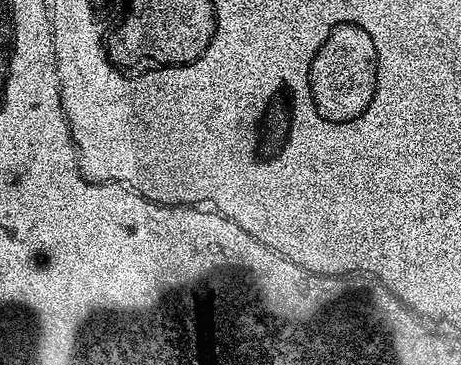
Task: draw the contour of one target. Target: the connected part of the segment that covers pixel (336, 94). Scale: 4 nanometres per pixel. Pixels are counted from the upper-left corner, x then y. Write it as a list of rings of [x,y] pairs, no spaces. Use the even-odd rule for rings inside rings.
[[[338,20],[335,26],[328,30],[329,38],[323,44],[321,52],[313,57],[315,69],[318,72],[324,71],[329,62],[333,69],[334,78],[329,78],[324,82],[320,77],[313,82],[314,88],[321,90],[322,95],[329,96],[329,110],[327,117],[329,120],[340,122],[345,118],[355,116],[371,98],[373,92],[373,82],[377,80],[377,44],[371,36],[371,32],[354,20]]]

